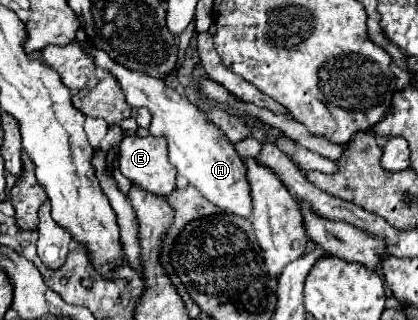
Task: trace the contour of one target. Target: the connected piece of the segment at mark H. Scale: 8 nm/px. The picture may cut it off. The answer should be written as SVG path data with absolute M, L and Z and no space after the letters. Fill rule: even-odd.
M86 42L84 46L94 56L98 68L110 70L118 78L126 94L126 102L132 108L148 108L148 112L152 114L148 130L150 134L164 136L168 140L170 162L178 170L178 174L184 176L192 186L196 186L214 206L228 210L236 216L250 218L252 196L250 196L250 186L246 178L246 166L238 156L234 144L228 142L228 138L216 124L208 122L208 116L200 110L200 106L190 102L186 96L180 96L172 88L168 88L162 80L142 72L132 72L116 64L114 60L110 60L106 52L94 48L90 42Z

